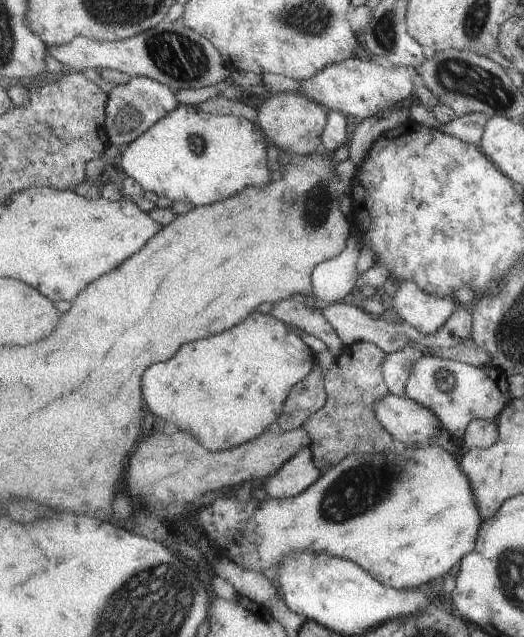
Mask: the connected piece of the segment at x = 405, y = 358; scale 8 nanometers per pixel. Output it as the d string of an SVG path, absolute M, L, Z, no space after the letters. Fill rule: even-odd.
M406 347L404 350L388 355L383 365L385 381L390 392L400 398L409 398L407 395L407 382L416 366L416 363L424 356L421 347Z

